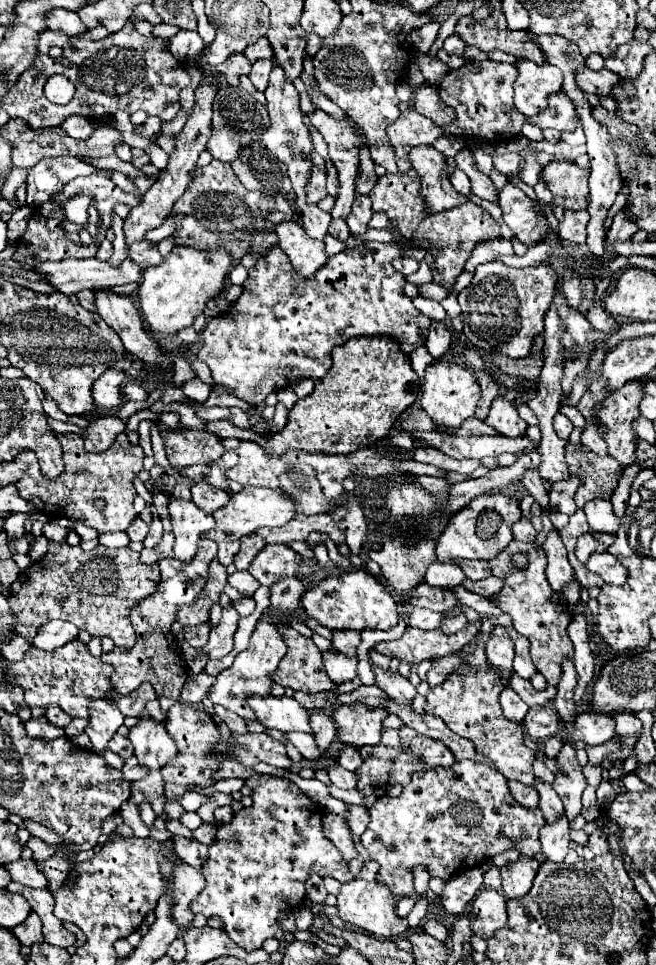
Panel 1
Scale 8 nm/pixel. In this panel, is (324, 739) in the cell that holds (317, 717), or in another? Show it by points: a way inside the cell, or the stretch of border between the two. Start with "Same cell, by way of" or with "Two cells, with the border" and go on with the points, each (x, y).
Same cell, by way of (324, 731)

